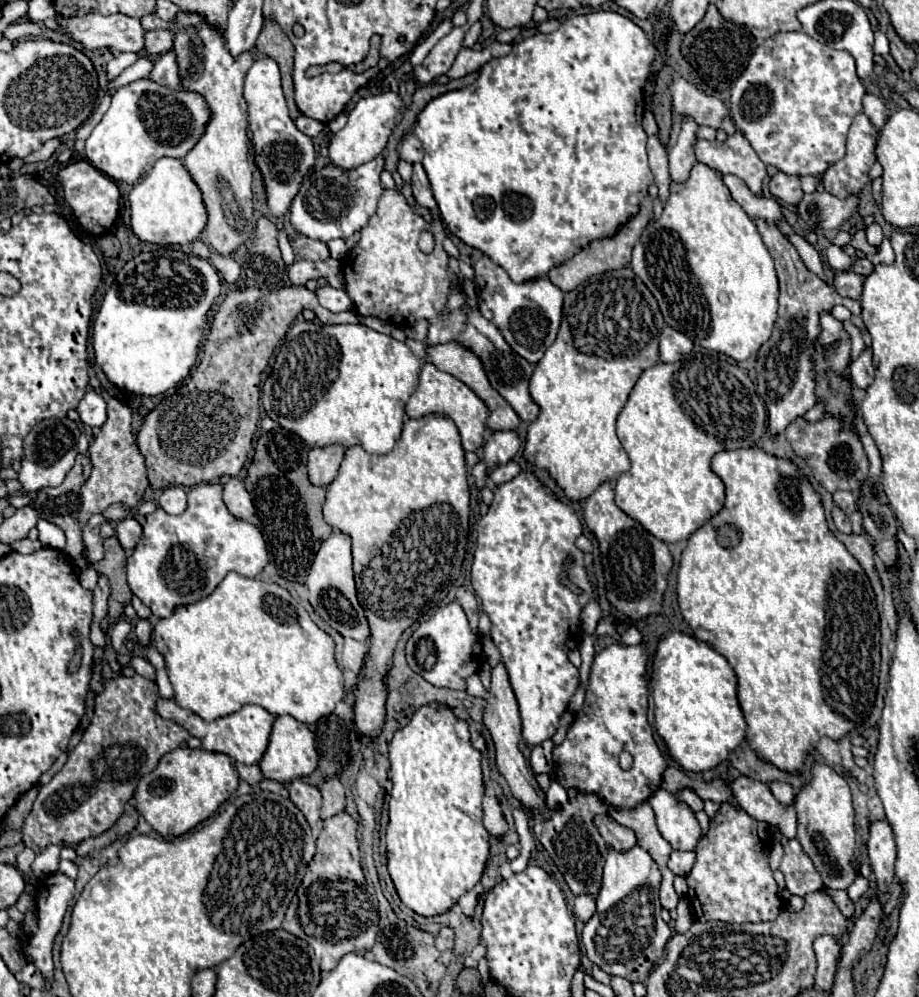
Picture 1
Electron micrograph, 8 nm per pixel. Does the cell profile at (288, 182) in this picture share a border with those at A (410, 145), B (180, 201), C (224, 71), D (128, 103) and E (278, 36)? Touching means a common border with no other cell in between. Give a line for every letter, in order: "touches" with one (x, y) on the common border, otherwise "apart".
A: apart
B: apart
C: touches (243, 95)
D: apart
E: touches (280, 83)

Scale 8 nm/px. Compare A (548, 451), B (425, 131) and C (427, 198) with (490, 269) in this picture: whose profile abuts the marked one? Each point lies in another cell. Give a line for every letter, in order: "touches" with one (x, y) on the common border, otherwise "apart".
A: touches (557, 331)
B: touches (509, 274)
C: apart

